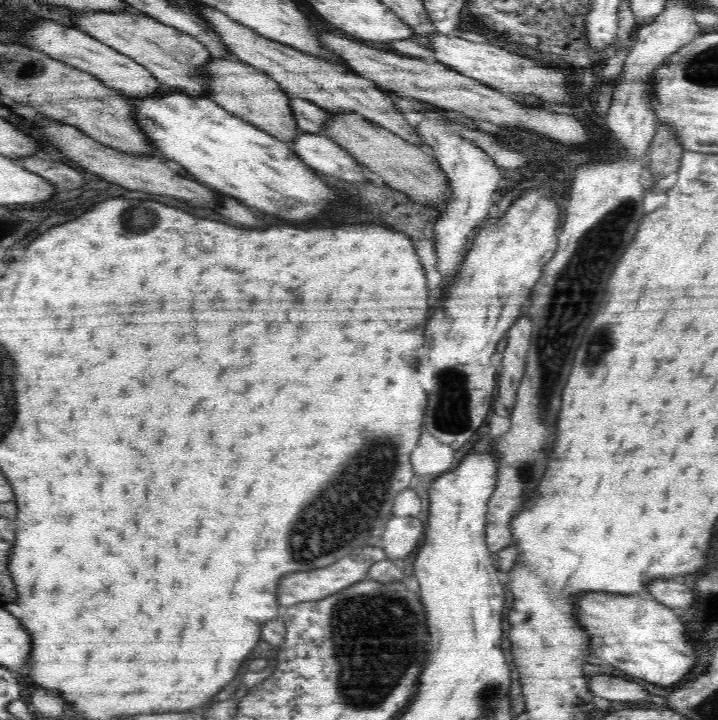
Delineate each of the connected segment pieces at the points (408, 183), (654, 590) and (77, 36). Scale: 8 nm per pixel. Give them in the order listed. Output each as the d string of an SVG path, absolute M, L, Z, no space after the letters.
M331 111L328 113L330 113L330 122L324 126L324 132L321 134L326 134L328 138L346 149L359 164L380 175L392 189L424 206L440 208L450 198L448 175L442 171L436 157L427 148L414 146L359 114L352 112L335 114Z
M658 580L652 582L650 586L646 584L648 590L645 591L645 596L652 596L658 602L673 607L678 611L689 608L692 602L696 601L696 592L686 586L685 583L674 582L674 580Z
M38 22L36 26L30 28L28 32L24 32L24 42L30 44L34 50L40 51L50 58L56 59L62 63L74 66L80 70L86 70L90 74L94 74L96 78L100 78L106 86L120 90L126 97L134 98L150 98L156 94L164 92L164 85L156 80L146 67L138 64L134 59L120 54L118 50L112 50L110 46L104 46L102 42L98 42L86 33L80 32L76 28L64 28L62 24L56 22Z

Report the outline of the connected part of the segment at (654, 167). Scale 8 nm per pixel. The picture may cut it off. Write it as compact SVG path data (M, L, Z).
M660 126L656 132L650 154L648 154L648 168L654 178L666 178L670 172L676 172L682 158L682 146L676 138L676 132L670 126Z

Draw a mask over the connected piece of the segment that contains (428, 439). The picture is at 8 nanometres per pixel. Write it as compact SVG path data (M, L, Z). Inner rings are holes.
M426 426L420 428L420 442L412 452L412 464L418 474L442 474L454 464L454 451L447 444L442 444L434 435L428 434Z

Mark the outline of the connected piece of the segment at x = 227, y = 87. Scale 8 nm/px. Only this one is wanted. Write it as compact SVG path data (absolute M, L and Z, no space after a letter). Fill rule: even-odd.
M212 56L210 64L206 64L200 71L204 71L206 75L204 87L208 89L206 92L208 98L217 102L229 113L259 127L282 142L290 142L302 133L290 110L291 98L266 73L258 72L253 66L242 61L215 56Z

